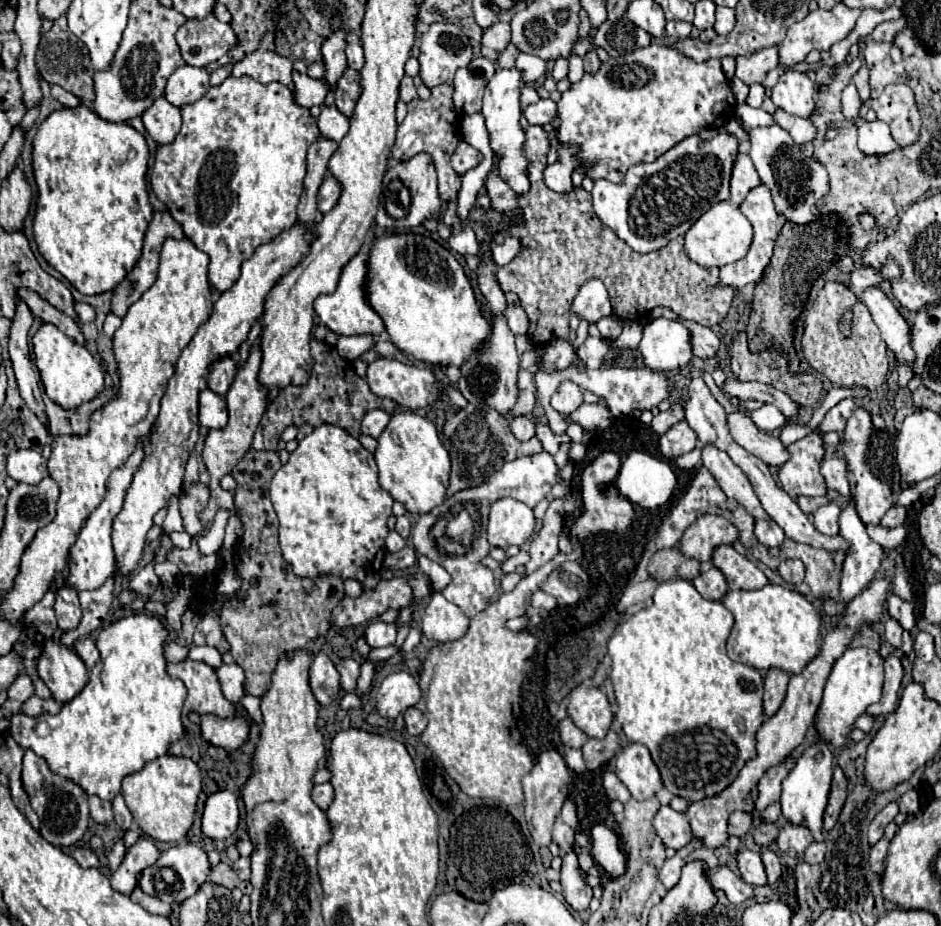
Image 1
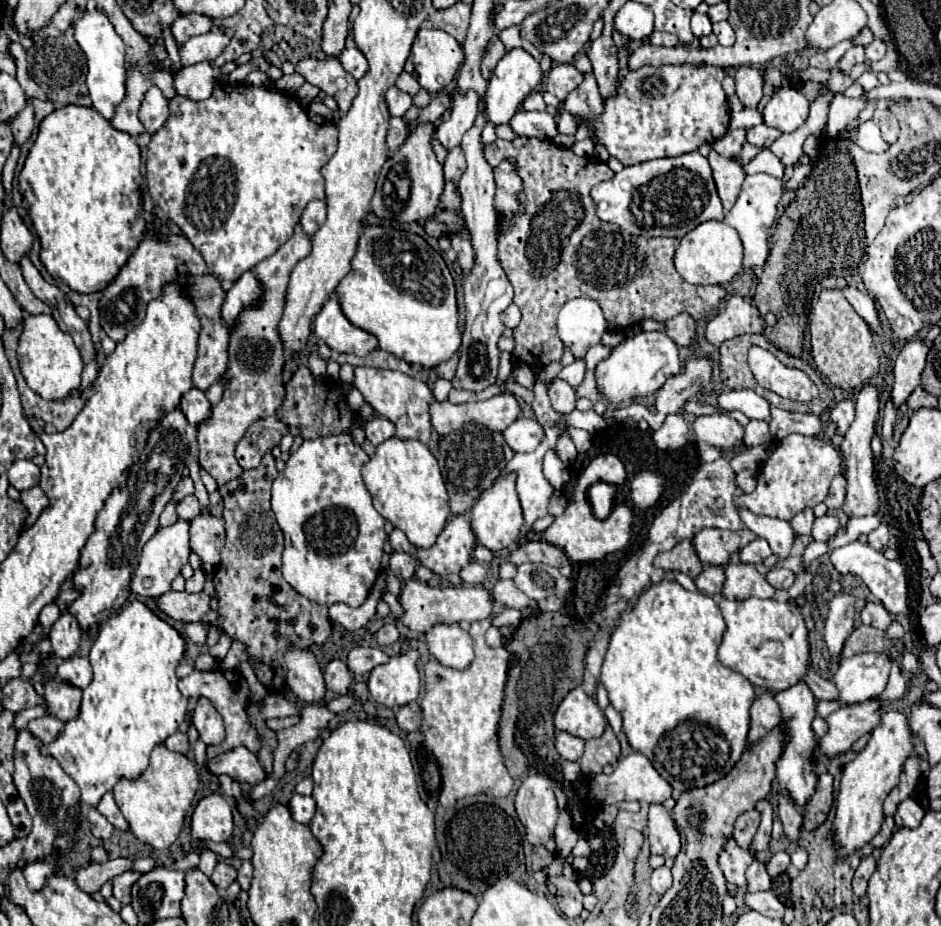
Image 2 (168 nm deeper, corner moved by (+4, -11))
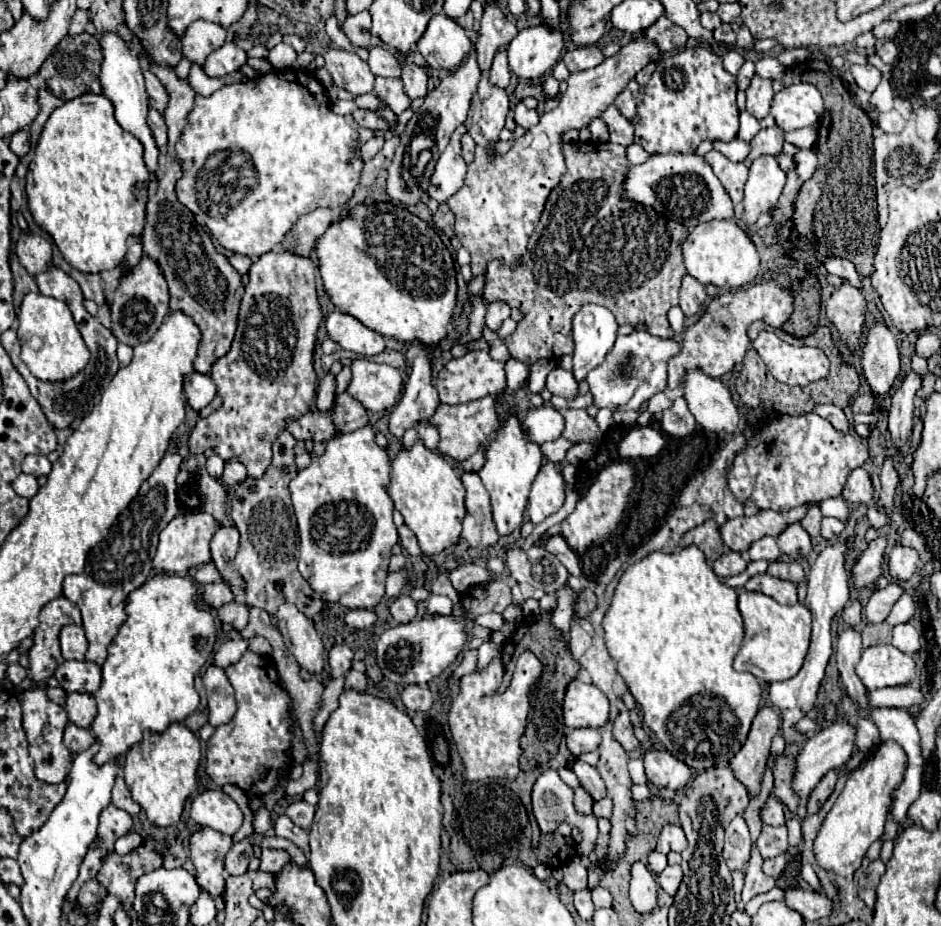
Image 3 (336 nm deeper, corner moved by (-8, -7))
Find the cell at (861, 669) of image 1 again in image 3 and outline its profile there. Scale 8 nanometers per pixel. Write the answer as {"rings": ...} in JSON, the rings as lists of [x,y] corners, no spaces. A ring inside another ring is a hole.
{"rings":[[[873,645],[867,647],[861,655],[861,661],[855,667],[857,675],[865,683],[867,689],[881,689],[881,687],[895,687],[895,685],[907,685],[915,679],[915,661],[899,651],[893,645]]]}

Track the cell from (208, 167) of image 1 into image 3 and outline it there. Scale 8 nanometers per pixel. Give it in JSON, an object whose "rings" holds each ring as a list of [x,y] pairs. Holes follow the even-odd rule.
{"rings":[[[271,71],[265,73],[257,79],[249,79],[237,85],[225,85],[219,91],[215,91],[211,97],[195,97],[195,107],[189,115],[189,125],[183,131],[179,143],[175,145],[177,151],[177,159],[181,161],[183,167],[183,177],[177,181],[177,199],[189,207],[193,213],[203,211],[207,215],[207,227],[211,229],[213,237],[229,251],[235,251],[239,255],[247,255],[247,257],[259,257],[263,253],[273,251],[281,239],[285,237],[285,233],[291,229],[291,225],[305,213],[315,211],[319,207],[329,207],[329,209],[339,209],[347,203],[347,199],[353,195],[355,185],[359,183],[359,175],[363,169],[363,159],[359,155],[359,145],[363,145],[367,139],[373,137],[371,129],[361,127],[351,115],[335,115],[329,109],[329,97],[325,93],[325,87],[316,80],[310,73],[305,71]]]}

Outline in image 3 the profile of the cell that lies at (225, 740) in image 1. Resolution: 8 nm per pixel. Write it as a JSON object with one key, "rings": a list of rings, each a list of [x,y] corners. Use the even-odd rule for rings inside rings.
{"rings":[[[209,665],[203,675],[203,685],[207,689],[207,699],[209,699],[209,723],[213,727],[225,725],[235,715],[233,687],[227,681],[225,669]]]}

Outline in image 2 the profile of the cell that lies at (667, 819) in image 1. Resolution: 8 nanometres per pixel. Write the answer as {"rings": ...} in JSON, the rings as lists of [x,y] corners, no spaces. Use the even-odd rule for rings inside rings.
{"rings":[[[663,805],[649,807],[647,839],[651,843],[653,855],[677,857],[681,849],[681,835],[675,829],[675,821],[671,821],[671,813]]]}

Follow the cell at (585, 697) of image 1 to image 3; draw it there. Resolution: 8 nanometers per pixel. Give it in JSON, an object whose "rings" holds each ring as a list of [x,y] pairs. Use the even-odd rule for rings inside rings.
{"rings":[[[573,679],[567,685],[565,697],[563,697],[565,727],[599,729],[607,723],[607,715],[609,715],[609,701],[595,685],[581,683],[577,679]]]}

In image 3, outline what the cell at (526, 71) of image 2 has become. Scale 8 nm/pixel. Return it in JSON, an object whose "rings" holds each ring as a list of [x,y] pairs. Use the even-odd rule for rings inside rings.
{"rings":[[[545,23],[527,27],[507,45],[509,67],[521,79],[539,79],[557,63],[563,47],[565,39],[559,27]]]}

